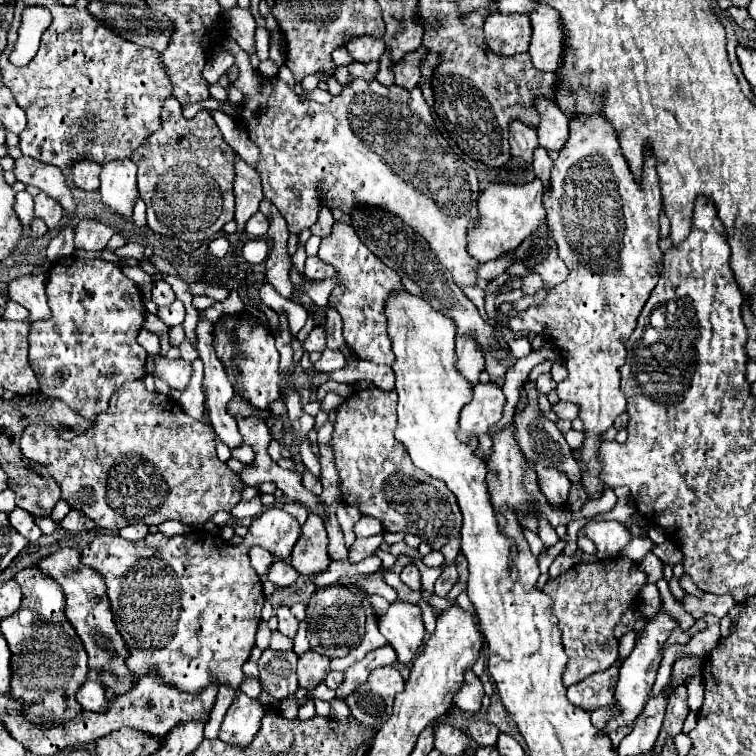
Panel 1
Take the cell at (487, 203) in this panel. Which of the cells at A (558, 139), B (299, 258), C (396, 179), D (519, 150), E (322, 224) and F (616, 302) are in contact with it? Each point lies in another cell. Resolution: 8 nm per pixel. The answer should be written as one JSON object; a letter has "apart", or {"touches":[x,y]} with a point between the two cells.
{"A":"apart","B":"apart","C":{"touches":[470,227]},"D":"apart","E":"apart","F":{"touches":[543,205]}}

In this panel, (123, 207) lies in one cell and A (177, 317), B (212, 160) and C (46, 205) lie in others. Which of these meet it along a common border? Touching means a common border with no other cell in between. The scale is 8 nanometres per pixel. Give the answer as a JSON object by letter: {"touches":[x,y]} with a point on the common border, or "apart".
{"A":"apart","B":{"touches":[136,175]},"C":"apart"}

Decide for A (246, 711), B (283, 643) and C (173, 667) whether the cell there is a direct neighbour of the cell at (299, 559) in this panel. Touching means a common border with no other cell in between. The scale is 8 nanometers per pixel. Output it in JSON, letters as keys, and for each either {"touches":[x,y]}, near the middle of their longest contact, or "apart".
{"A":"apart","B":"apart","C":{"touches":[296,541]}}

